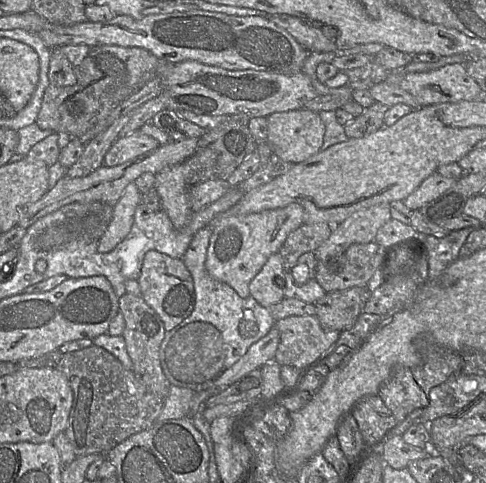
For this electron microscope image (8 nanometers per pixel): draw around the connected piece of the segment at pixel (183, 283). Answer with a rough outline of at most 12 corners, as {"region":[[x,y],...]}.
{"region":[[156,250],[138,282],[166,331],[194,310],[192,276],[182,259]]}

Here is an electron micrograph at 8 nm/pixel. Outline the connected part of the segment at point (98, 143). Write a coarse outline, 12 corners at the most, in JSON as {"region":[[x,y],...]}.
{"region":[[131,113],[120,116],[85,144],[65,176],[87,176],[104,157]]}

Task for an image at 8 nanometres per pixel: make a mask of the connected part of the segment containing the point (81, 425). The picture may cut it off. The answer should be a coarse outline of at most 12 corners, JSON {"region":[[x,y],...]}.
{"region":[[106,349],[64,353],[77,457],[157,422],[164,399]]}

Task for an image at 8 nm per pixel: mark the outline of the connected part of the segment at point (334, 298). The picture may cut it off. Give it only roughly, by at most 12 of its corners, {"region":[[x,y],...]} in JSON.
{"region":[[369,286],[326,293],[314,303],[325,331],[350,329]]}

